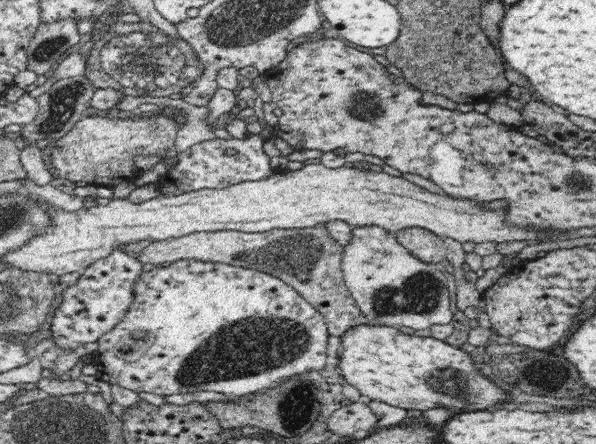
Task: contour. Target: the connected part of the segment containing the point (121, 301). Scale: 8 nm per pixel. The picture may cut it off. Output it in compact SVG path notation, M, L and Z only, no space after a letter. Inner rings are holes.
M121 250L114 251L104 259L95 261L80 273L75 285L61 291L62 298L53 314L51 339L59 348L77 349L97 342L103 335L111 333L124 321L127 310L134 300L134 287L143 273L143 264Z

